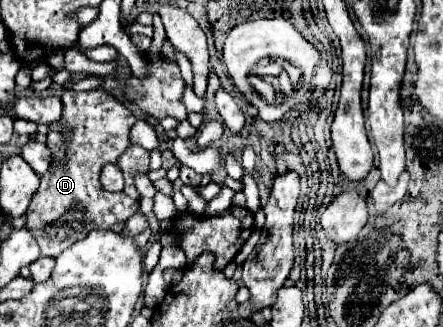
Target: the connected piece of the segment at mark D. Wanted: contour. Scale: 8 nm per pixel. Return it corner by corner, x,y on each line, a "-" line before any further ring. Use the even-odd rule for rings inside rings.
99,89
65,91
61,95
61,101
63,101
61,119
57,123
51,123
49,133
47,133
47,145
51,149
51,165
49,165
47,173
41,177
41,185
35,191
35,195
29,203
29,209
25,213
25,217
27,217
25,229
33,231
33,237
37,239
37,243
41,247
41,255
45,255
45,257
57,257
61,251
65,251
73,243
85,239
93,229
111,229
111,231
121,233
125,219
135,215
140,207
139,200
132,199
124,192
109,193
99,183
103,165
117,163
117,159
129,147
129,131
135,125
135,117
131,115
131,111
123,103
115,101
111,95
107,95
105,91
99,91

